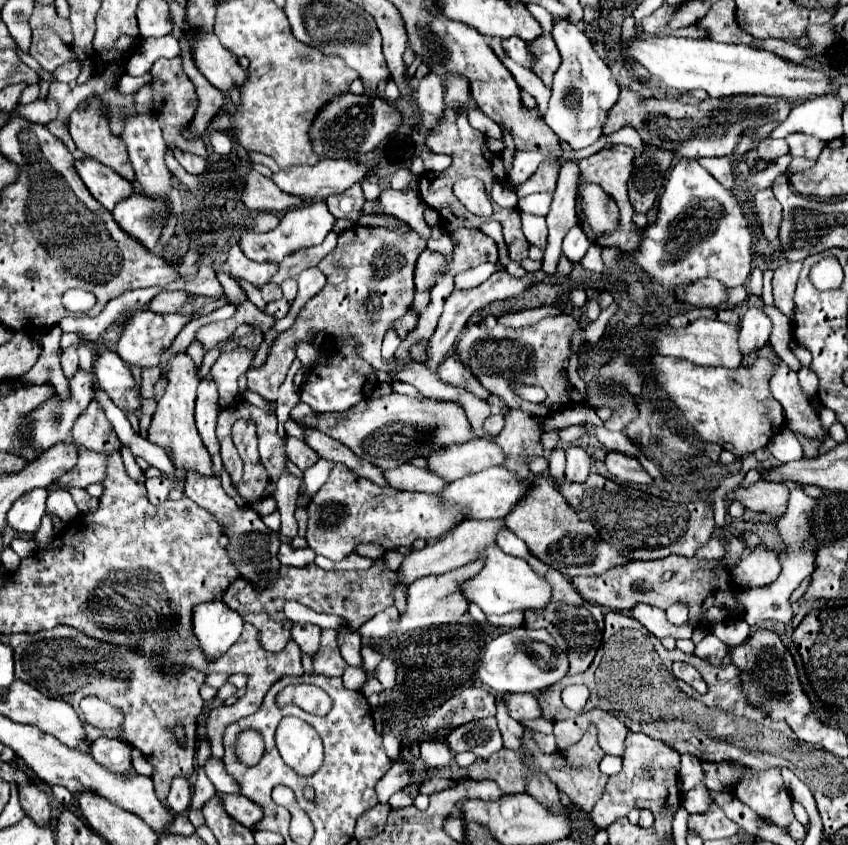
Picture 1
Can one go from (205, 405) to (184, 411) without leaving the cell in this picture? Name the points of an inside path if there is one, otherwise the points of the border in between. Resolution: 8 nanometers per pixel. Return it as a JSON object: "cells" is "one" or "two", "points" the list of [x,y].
{"cells":"two","points":[[201,381],[197,387],[195,423],[202,442],[211,455]]}

